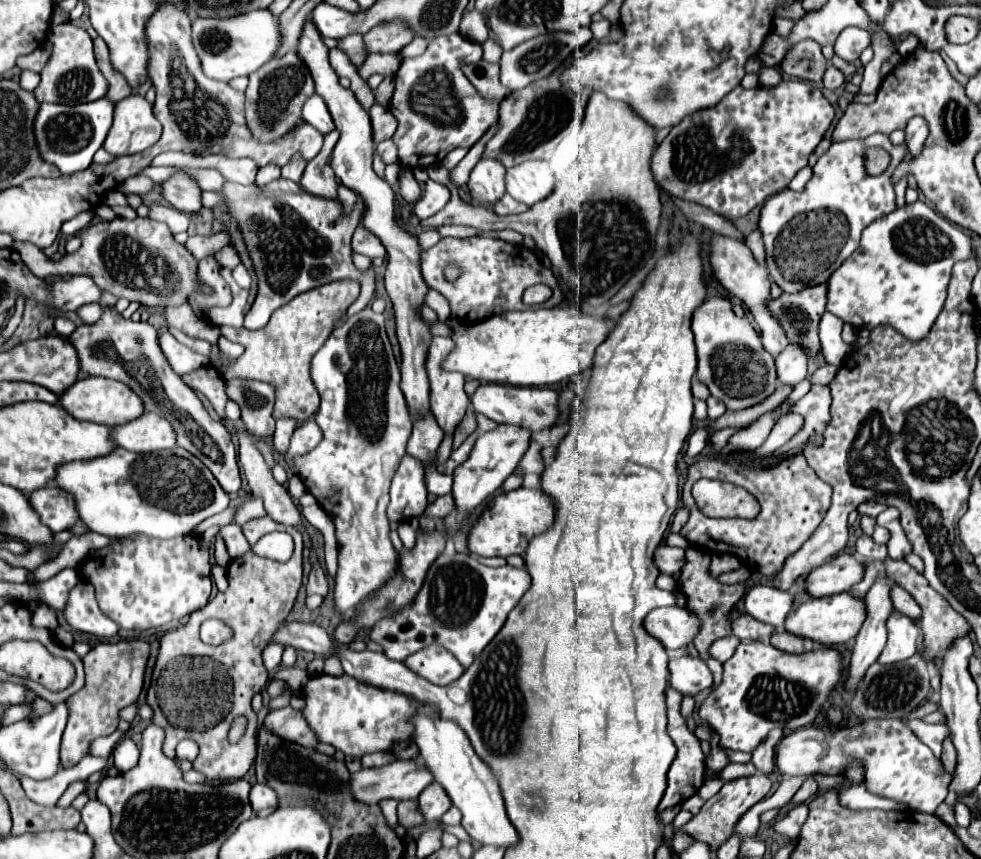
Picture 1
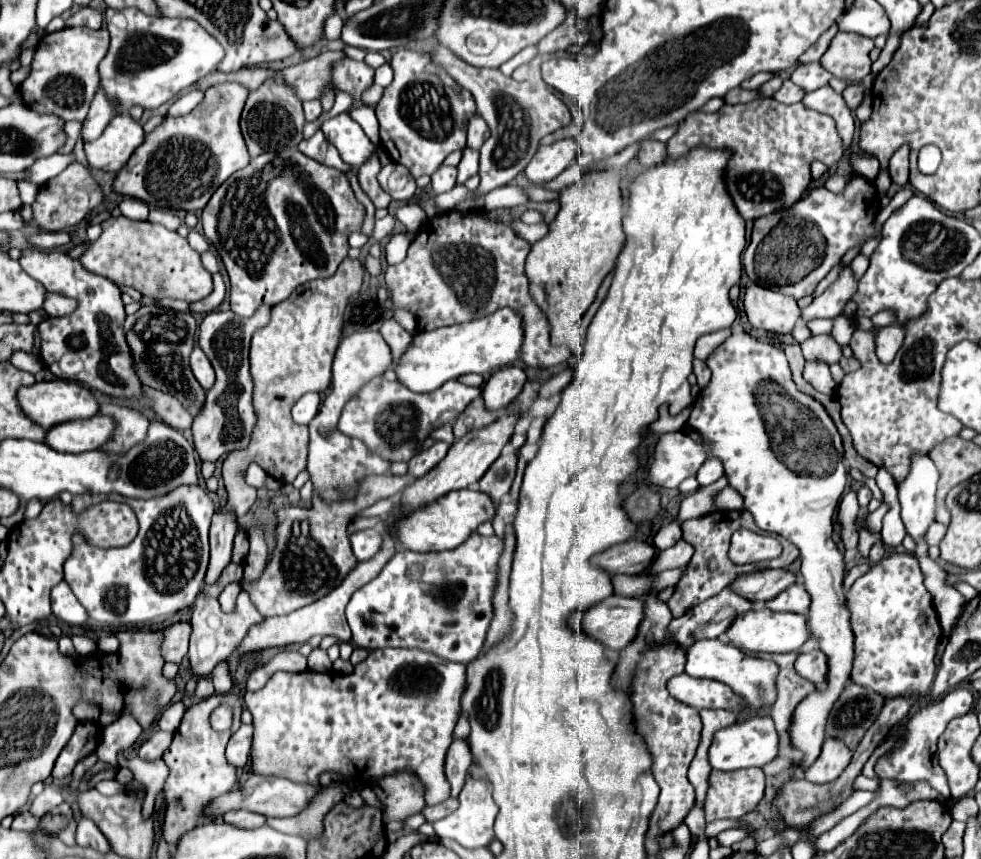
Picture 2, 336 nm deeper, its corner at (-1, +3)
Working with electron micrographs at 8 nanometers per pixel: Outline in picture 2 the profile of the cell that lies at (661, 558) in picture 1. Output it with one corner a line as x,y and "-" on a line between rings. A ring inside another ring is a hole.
627,540
595,556
595,564
611,574
643,574
651,568
655,548
641,540

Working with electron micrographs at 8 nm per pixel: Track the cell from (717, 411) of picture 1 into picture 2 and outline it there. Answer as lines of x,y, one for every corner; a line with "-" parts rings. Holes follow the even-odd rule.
693,362
693,372
695,372
695,376
697,376
699,388
701,388
701,390
707,388
707,384
709,384
709,380
711,380
711,372
709,372
707,364
705,364
705,362

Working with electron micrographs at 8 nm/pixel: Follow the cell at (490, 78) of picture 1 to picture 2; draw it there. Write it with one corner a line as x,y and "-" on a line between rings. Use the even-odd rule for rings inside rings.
473,114
469,118
469,136
467,136
467,146
471,148
481,148
481,144
487,140
489,136
489,126
487,122
479,116
479,114

